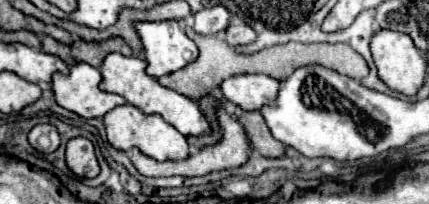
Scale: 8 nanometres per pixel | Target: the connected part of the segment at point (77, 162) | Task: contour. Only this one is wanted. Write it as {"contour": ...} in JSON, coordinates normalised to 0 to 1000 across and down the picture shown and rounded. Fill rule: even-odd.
{"contour":[[[168,676],[154,706],[154,804],[182,873],[219,873],[233,843],[219,716],[200,676]]]}

